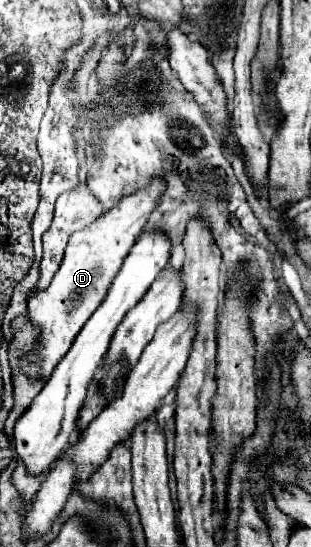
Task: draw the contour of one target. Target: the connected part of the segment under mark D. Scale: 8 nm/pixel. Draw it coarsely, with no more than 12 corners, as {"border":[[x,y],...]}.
{"border":[[163,180],[69,238],[19,366],[49,380],[103,302],[155,210]]}

